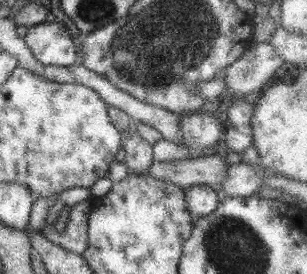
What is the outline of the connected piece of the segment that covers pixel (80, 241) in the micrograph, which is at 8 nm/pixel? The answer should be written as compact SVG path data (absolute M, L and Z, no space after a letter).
M90 195L71 206L68 221L60 234L45 222L41 228L43 237L68 252L81 255L87 247L87 222L93 199Z

